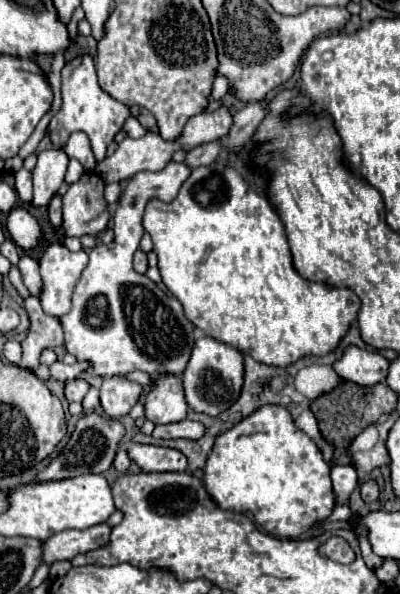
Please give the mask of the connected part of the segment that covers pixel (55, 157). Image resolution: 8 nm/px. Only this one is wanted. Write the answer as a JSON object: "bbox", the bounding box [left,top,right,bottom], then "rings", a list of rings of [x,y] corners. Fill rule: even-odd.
{"bbox":[30,149,68,207],"rings":[[[48,149],[38,153],[38,163],[32,171],[34,197],[30,203],[34,207],[44,207],[50,203],[50,199],[64,181],[66,167],[68,167],[68,155],[64,151]]]}

